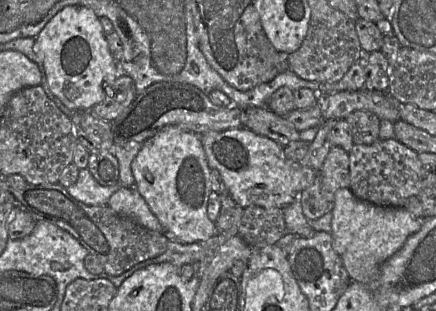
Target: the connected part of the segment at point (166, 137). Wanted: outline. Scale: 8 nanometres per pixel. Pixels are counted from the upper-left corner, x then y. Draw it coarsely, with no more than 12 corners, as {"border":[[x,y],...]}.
{"border":[[161,129],[131,163],[169,239],[217,233],[200,137]]}

